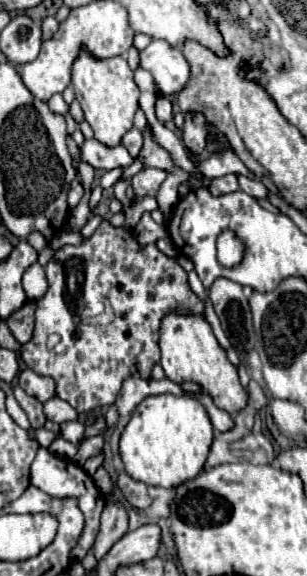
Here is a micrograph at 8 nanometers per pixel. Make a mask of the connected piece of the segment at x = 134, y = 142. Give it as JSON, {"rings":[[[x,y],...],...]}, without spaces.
{"rings":[[[131,128],[131,130],[123,136],[123,146],[129,150],[129,154],[131,154],[133,158],[137,158],[139,152],[141,152],[141,148],[143,148],[143,136],[141,136],[141,132],[139,132],[137,128]]]}

